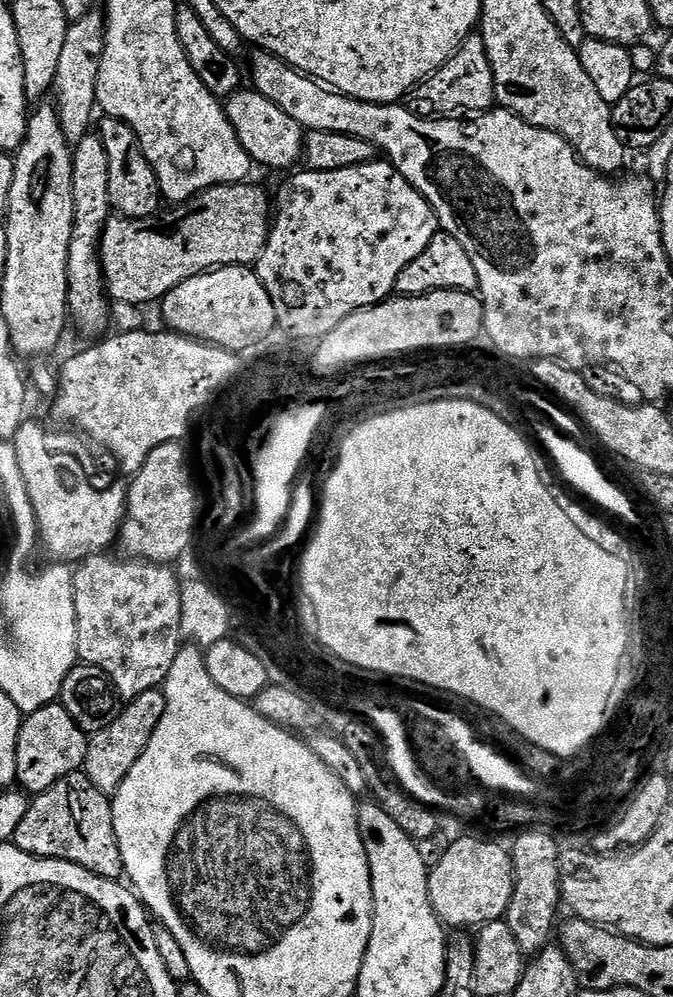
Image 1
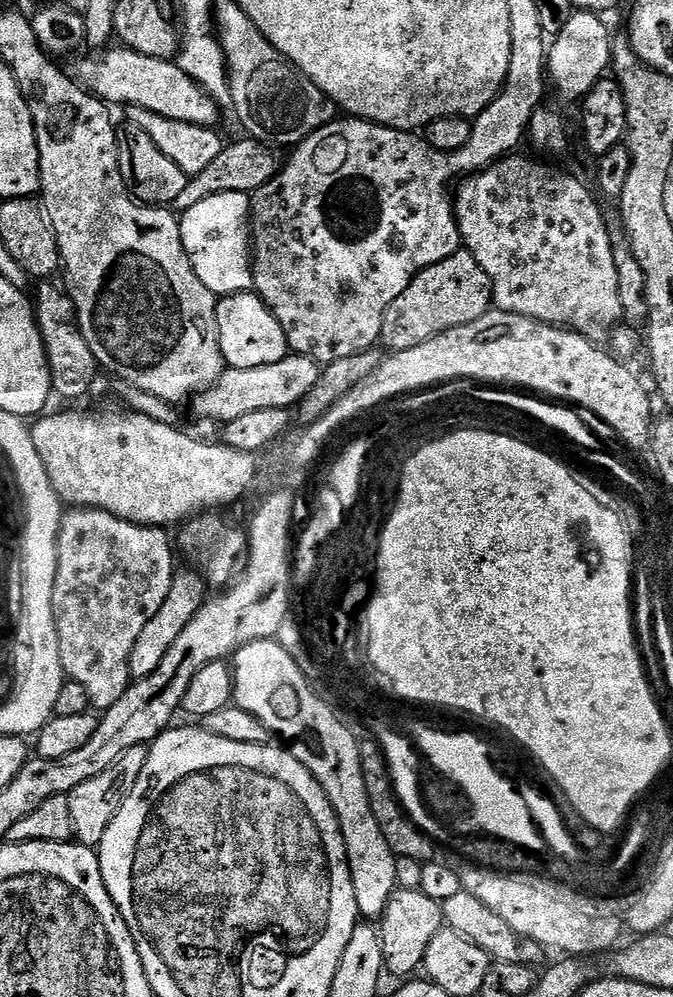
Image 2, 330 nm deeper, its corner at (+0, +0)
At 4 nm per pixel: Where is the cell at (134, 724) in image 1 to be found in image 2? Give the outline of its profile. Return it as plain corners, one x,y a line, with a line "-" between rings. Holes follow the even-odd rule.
139,744
134,750
126,750
114,766
102,770
102,774
94,774
90,782
82,782
82,786
74,786
74,790
68,793
68,805
70,806
70,822
72,823
72,835
75,843
84,844
93,850
99,849
102,838
106,838
106,830
110,822
118,814
122,802
134,790
134,782
138,782
138,774
142,774
142,766
146,766
149,745

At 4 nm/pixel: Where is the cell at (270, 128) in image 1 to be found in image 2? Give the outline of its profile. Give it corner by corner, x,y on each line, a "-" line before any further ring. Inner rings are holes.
116,46
108,51
100,54
105,56
100,56
97,60
82,61
80,76
78,75
79,83
105,104
124,104
128,108
150,110
154,114
162,114
162,118
203,128
216,128
219,125
221,109
216,101
186,75
179,63
150,58
123,46

